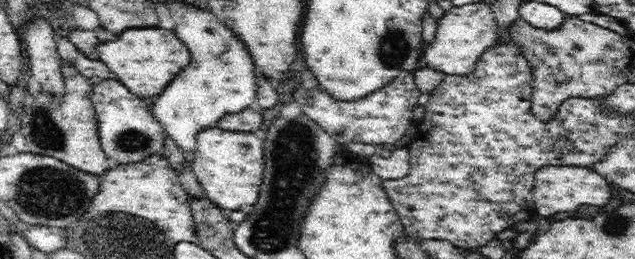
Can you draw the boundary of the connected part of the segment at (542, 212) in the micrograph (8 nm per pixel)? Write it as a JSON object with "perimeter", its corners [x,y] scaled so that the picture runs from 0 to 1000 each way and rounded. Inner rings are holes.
{"perimeter":[[[860,641],[843,668],[839,757],[846,842],[866,846],[877,819],[902,819],[917,788],[950,795],[962,772],[964,718],[940,660],[917,641]]]}

